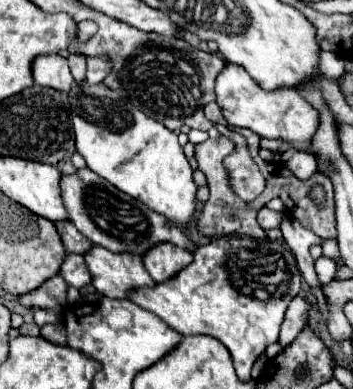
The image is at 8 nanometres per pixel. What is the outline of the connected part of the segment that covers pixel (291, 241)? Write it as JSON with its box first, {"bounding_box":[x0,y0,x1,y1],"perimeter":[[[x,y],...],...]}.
{"bounding_box":[266,199,322,287],"perimeter":[[[272,199],[268,201],[266,205],[268,209],[274,209],[274,211],[280,211],[284,214],[280,230],[284,235],[284,241],[286,245],[290,247],[290,251],[294,253],[296,261],[298,261],[298,267],[302,271],[302,277],[306,279],[306,283],[310,287],[320,287],[318,283],[318,277],[316,277],[316,271],[314,271],[314,261],[310,257],[310,245],[314,243],[322,243],[322,239],[312,233],[310,229],[307,229],[300,225],[300,223],[290,216],[286,216],[286,207],[280,199]]]}

